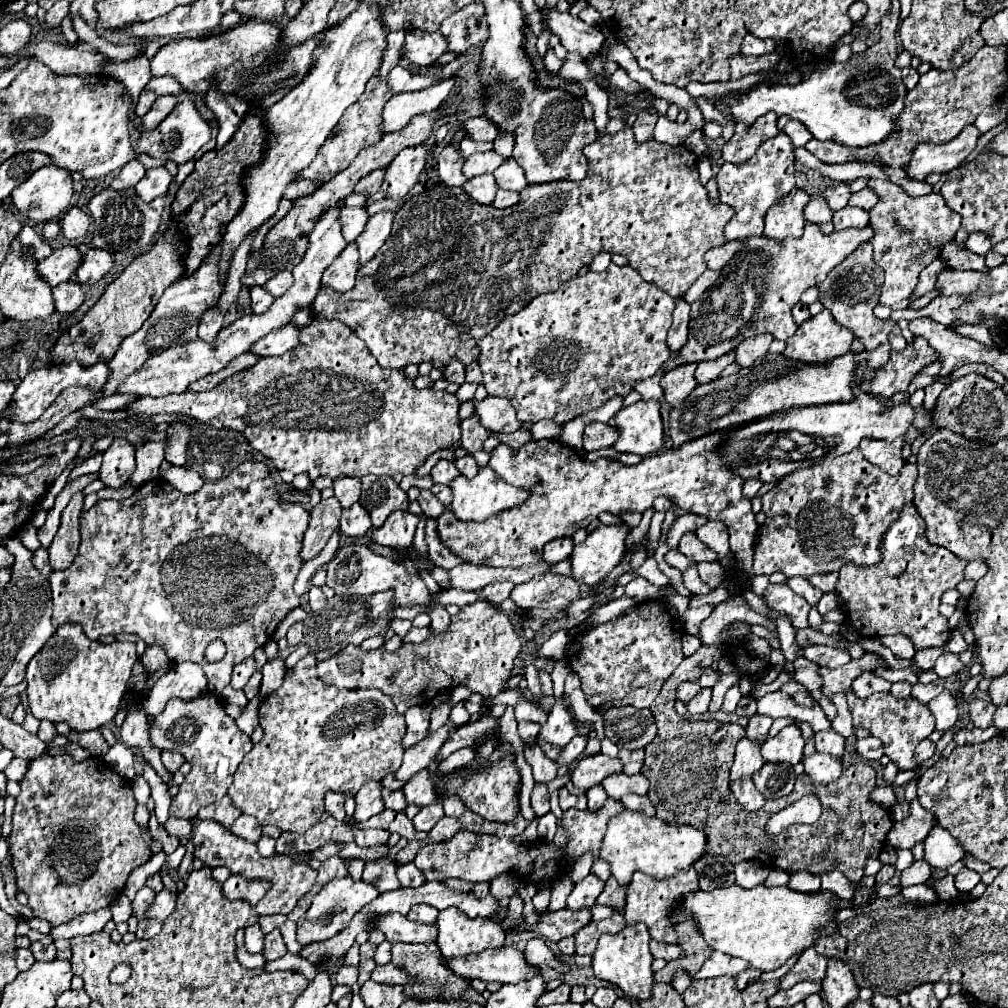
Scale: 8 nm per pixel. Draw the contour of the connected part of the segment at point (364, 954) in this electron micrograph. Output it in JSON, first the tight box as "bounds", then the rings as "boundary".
{"bounds":[358,942,376,986],"boundary":[[[370,942],[360,946],[360,976],[358,976],[358,984],[360,986],[366,980],[370,980],[370,974],[376,968],[376,964],[374,964],[374,950],[376,950],[376,946],[370,944]]]}

